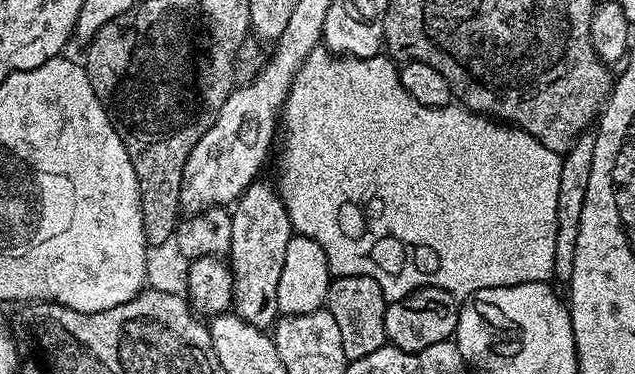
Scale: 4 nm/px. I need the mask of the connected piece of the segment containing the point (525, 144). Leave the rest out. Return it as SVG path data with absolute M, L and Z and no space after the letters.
M326 49L311 51L291 80L291 88L281 108L281 139L282 135L283 152L279 155L277 182L279 198L287 210L292 232L312 239L323 247L332 276L373 277L373 281L381 285L384 295L391 301L403 299L421 287L439 287L456 297L470 297L481 289L542 283L554 276L554 239L557 237L558 190L563 165L560 152L545 149L545 145L541 145L527 131L472 113L462 106L421 105L401 85L399 67L386 54L380 53L368 59L352 59L336 57Z

